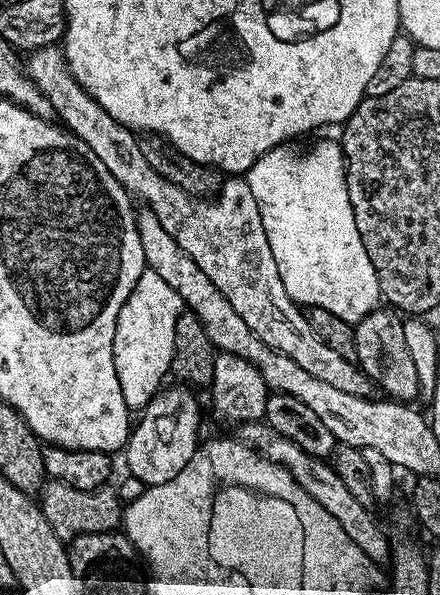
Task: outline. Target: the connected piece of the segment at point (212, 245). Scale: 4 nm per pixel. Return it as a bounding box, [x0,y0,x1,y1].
[27,47,373,397]

